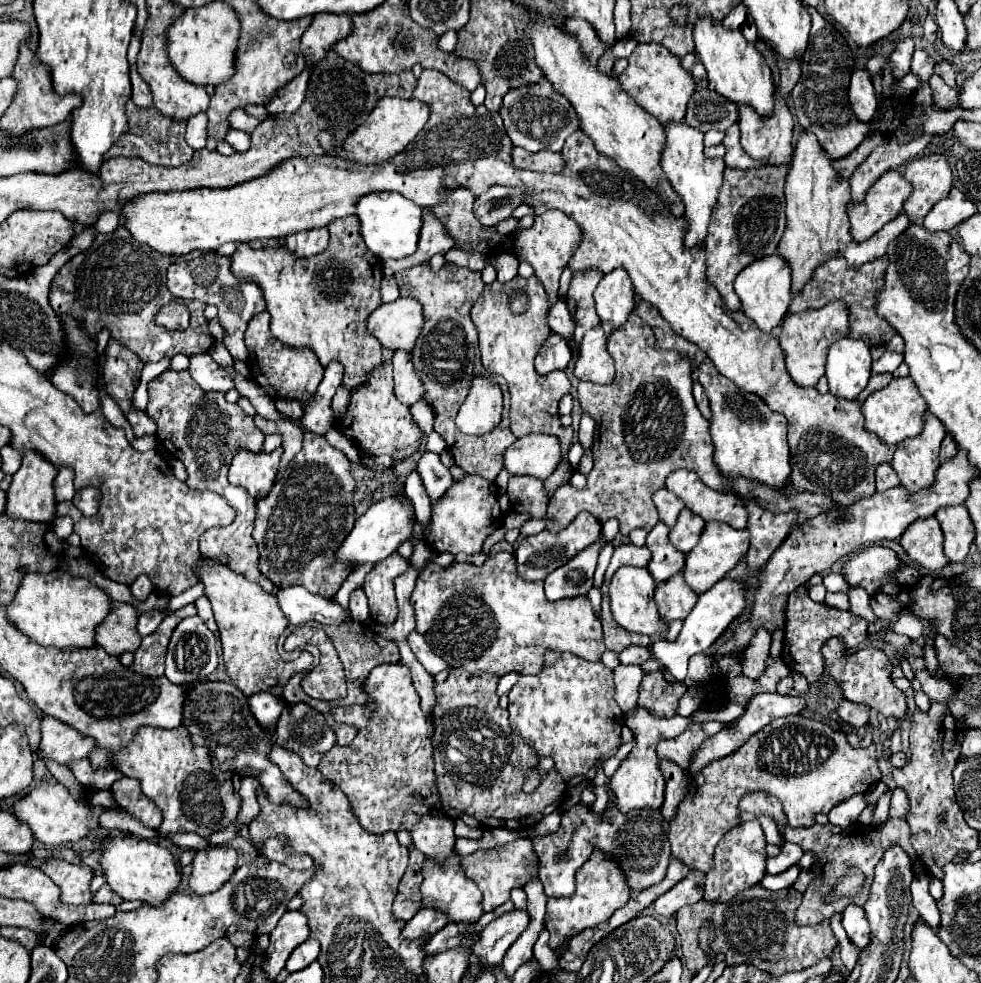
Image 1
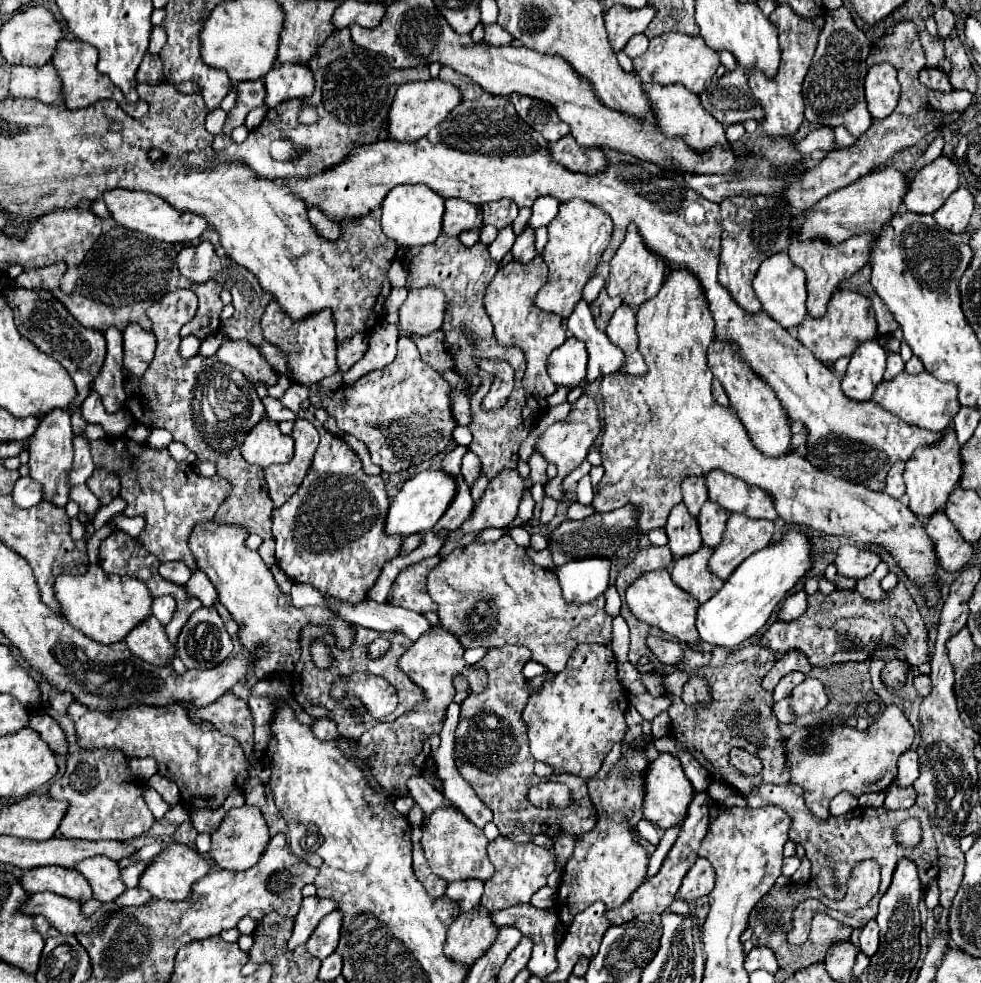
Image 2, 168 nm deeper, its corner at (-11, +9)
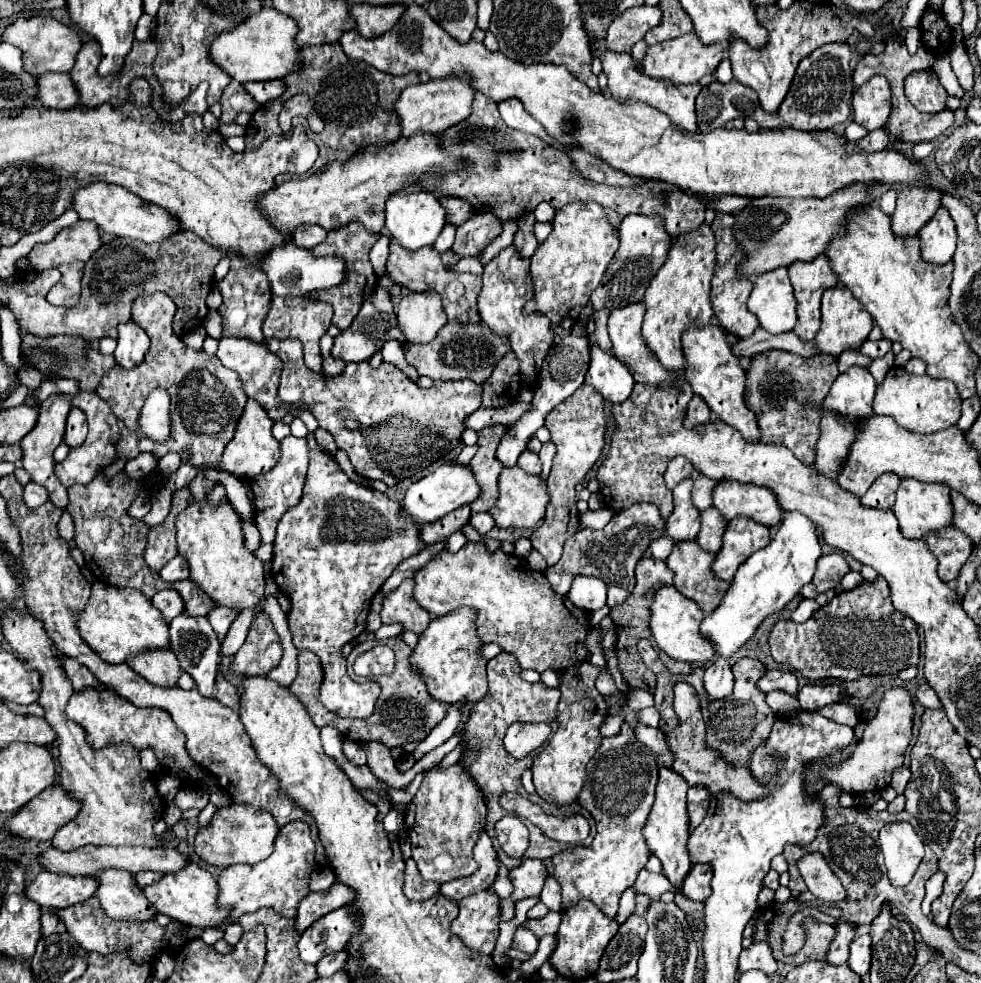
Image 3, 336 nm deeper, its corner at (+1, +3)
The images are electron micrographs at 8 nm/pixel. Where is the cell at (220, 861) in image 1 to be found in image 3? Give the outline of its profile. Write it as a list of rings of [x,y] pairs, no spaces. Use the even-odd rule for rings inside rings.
[[[230,803],[214,813],[212,821],[202,827],[194,839],[194,849],[198,857],[210,865],[228,867],[236,863],[258,863],[272,855],[274,839],[280,827],[270,811],[256,809],[246,803]]]

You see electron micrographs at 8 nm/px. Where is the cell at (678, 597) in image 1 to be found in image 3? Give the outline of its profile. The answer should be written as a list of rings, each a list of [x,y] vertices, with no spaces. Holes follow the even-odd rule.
[[[680,541],[674,545],[672,553],[668,555],[666,559],[666,565],[676,573],[674,575],[674,587],[686,595],[688,599],[696,601],[698,607],[704,611],[704,613],[712,613],[718,605],[720,605],[720,599],[726,595],[730,583],[726,581],[720,581],[714,573],[712,573],[712,563],[714,563],[716,555],[704,551],[696,541]]]

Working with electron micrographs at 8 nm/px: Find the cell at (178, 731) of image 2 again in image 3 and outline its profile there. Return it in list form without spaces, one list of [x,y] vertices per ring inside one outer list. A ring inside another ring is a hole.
[[[84,689],[84,691],[72,693],[68,707],[66,707],[66,715],[86,729],[86,733],[88,733],[86,739],[96,749],[114,745],[120,741],[128,741],[128,743],[136,745],[136,749],[152,747],[156,751],[160,767],[168,775],[180,777],[184,781],[184,785],[196,787],[196,785],[200,785],[200,781],[204,777],[202,769],[196,767],[196,763],[192,761],[192,757],[188,755],[188,751],[184,747],[184,733],[174,725],[170,713],[164,709],[156,709],[156,707],[142,709],[142,707],[134,707],[130,701],[124,701],[120,695],[116,695],[112,691]]]

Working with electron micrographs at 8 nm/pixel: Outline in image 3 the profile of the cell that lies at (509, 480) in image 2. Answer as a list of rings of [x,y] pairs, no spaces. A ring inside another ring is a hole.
[[[520,467],[502,469],[500,473],[500,499],[496,509],[492,509],[492,517],[496,519],[496,527],[536,527],[540,519],[544,519],[546,507],[550,503],[546,481],[540,475],[532,475],[522,471]]]

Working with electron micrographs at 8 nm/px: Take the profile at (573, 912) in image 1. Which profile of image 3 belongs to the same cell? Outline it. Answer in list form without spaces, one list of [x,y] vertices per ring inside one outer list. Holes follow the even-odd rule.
[[[622,723],[618,735],[602,739],[602,745],[586,765],[586,781],[578,795],[578,803],[594,817],[598,835],[590,847],[572,847],[552,857],[554,877],[562,887],[564,909],[586,897],[594,901],[610,919],[616,917],[622,893],[634,885],[640,869],[652,855],[644,841],[642,829],[656,799],[656,783],[656,755],[636,739],[628,723]]]

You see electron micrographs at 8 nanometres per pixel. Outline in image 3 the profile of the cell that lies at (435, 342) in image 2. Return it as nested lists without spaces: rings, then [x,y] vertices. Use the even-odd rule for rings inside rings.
[[[450,321],[440,329],[434,341],[424,345],[404,345],[404,355],[410,365],[416,367],[418,375],[430,377],[432,381],[448,381],[448,379],[472,379],[474,383],[482,385],[490,375],[494,365],[508,353],[512,347],[508,337],[496,335],[488,329],[482,321],[480,323],[460,323]]]

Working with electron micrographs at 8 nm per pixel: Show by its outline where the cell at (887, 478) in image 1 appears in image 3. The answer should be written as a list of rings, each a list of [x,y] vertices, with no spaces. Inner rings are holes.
[[[892,473],[880,475],[872,487],[860,497],[864,507],[874,507],[874,509],[892,509],[896,503],[896,489],[900,485],[900,477]]]

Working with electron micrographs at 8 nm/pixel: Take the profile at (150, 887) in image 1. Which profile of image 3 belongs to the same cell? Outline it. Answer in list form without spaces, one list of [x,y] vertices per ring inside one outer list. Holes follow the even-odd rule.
[[[196,863],[186,865],[178,873],[164,875],[156,885],[144,887],[144,895],[160,913],[164,913],[184,925],[192,925],[192,927],[200,927],[200,929],[222,927],[222,923],[228,921],[230,911],[228,911],[228,907],[218,905],[218,893],[220,891],[218,891],[218,883],[216,883],[214,875]]]

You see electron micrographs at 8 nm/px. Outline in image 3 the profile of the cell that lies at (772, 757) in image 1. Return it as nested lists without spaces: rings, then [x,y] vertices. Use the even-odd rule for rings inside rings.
[[[892,687],[884,691],[884,697],[878,705],[876,723],[868,723],[864,737],[856,745],[852,757],[838,767],[824,769],[824,779],[832,781],[838,789],[852,795],[864,795],[866,791],[880,791],[890,785],[890,777],[896,767],[902,765],[904,753],[912,739],[912,719],[914,719],[914,697],[904,687]]]

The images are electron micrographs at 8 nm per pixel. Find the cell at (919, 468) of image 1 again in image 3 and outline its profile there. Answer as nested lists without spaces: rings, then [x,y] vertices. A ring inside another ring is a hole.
[[[904,479],[904,485],[900,485],[896,493],[896,505],[894,513],[900,521],[900,531],[908,539],[926,539],[928,533],[938,533],[940,529],[952,525],[954,511],[950,503],[950,489],[944,485],[924,485],[920,481]]]

